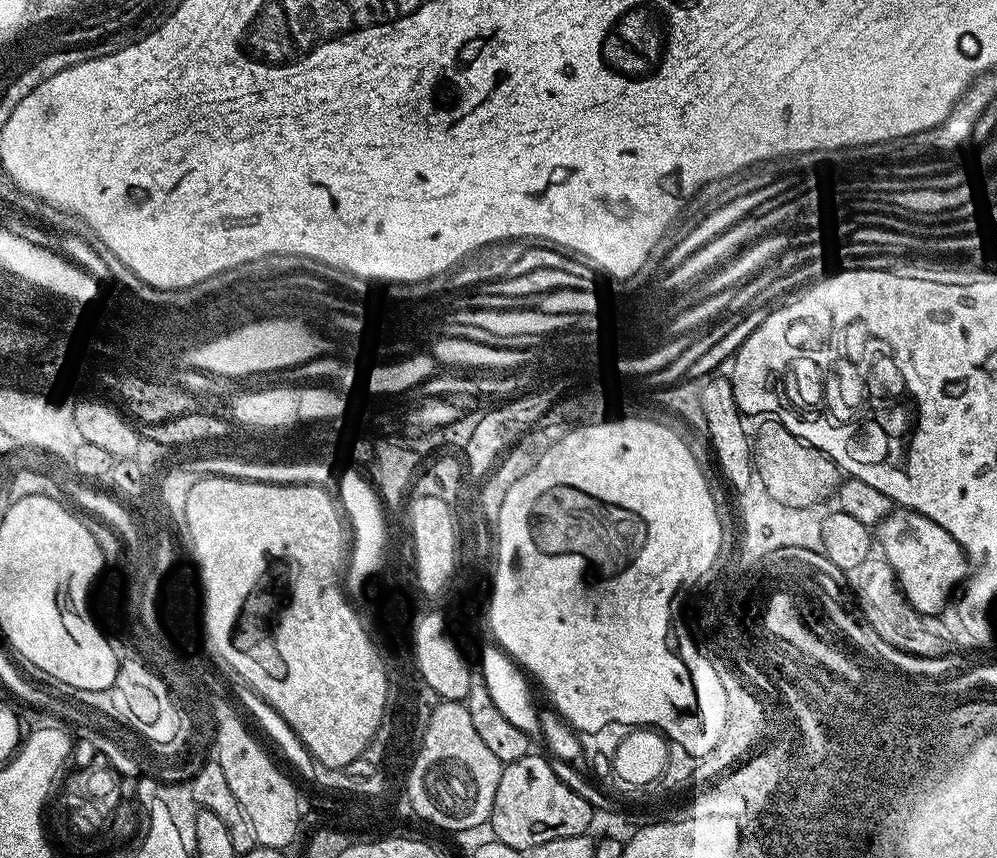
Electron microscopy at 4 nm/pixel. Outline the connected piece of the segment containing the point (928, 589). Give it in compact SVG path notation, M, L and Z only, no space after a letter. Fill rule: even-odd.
M893 510L878 525L878 548L884 559L890 562L904 597L923 616L943 613L952 591L965 583L970 572L970 561L959 542L946 530L942 530L938 522L911 510Z

